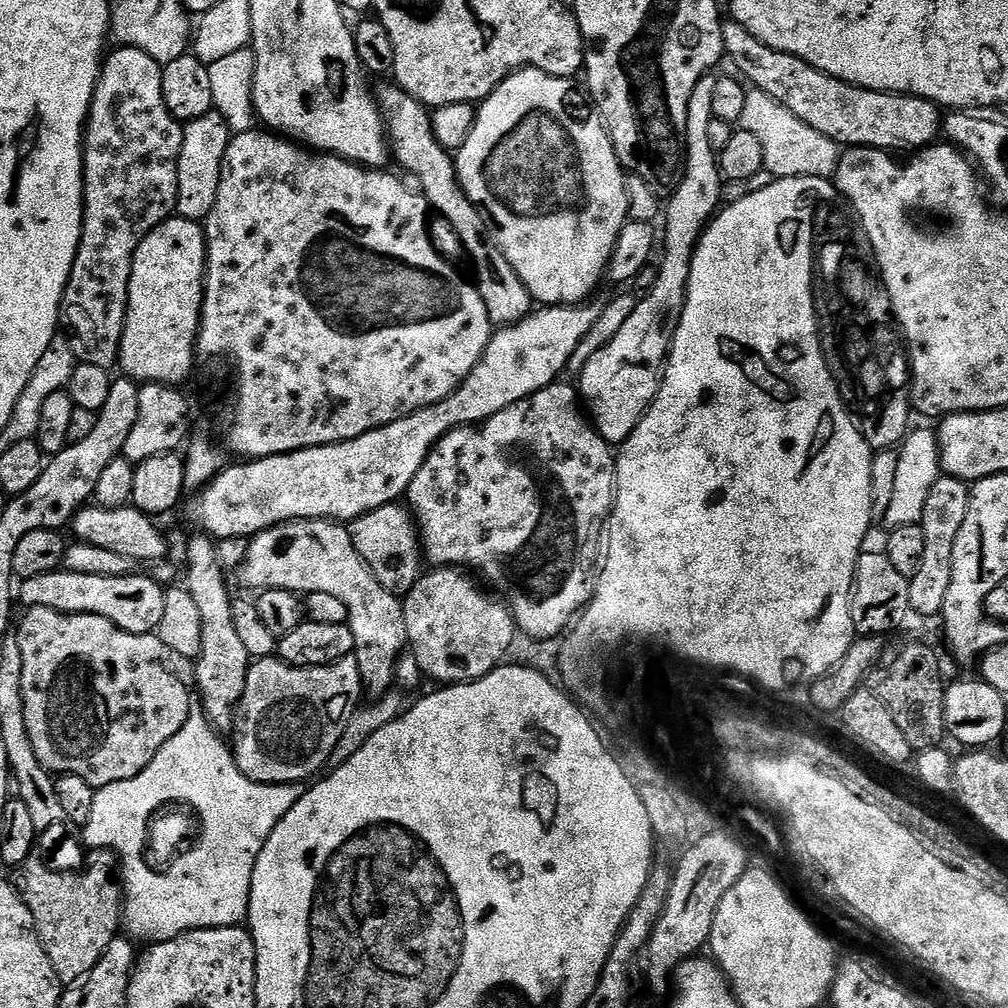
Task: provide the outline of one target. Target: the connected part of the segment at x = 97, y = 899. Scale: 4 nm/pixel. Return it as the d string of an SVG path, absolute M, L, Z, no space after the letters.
M33 858L22 865L19 873L18 891L26 902L30 914L36 923L36 933L40 935L42 946L58 974L61 985L72 986L83 981L94 970L94 966L110 946L112 940L117 939L122 928L122 888L117 877L112 876L104 868L85 867L81 871L70 873L56 873L46 867L39 858Z

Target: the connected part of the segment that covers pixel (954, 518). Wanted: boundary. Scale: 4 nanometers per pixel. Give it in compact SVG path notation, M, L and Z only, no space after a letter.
M941 475L940 480L934 482L926 498L926 506L922 509L919 523L926 538L926 551L922 553L918 574L911 576L908 581L910 586L908 607L913 613L936 617L943 613L946 590L950 590L950 570L954 570L954 542L958 542L958 530L962 530L962 522L966 522L966 510L970 510L971 497L971 487L958 478Z

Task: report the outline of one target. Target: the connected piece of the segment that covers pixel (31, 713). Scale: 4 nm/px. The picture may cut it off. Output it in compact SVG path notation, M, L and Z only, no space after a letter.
M30 608L23 614L25 616L21 618L18 629L22 648L22 698L26 710L26 730L29 731L38 762L51 774L86 778L86 782L90 782L90 786L95 789L105 788L114 782L126 782L126 778L142 774L142 770L150 766L154 754L158 754L158 750L162 750L162 746L166 746L166 742L170 742L170 738L174 738L182 726L186 726L188 717L194 711L194 696L190 688L188 693L187 686L164 665L166 649L159 635L130 634L114 626L114 622L94 614L66 614L49 608Z

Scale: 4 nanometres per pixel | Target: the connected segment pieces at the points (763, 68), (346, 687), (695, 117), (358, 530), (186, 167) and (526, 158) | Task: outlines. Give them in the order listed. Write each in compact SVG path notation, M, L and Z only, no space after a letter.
M728 18L723 21L722 46L726 60L737 68L735 71L753 89L764 91L794 118L800 119L806 126L832 139L839 146L923 150L937 143L939 136L936 135L941 135L942 112L930 101L921 96L875 92L842 82L802 62L802 58L794 58L794 54L786 54L758 42L758 38L750 35L746 26L737 20Z
M355 655L313 668L296 668L279 658L257 659L249 667L246 690L236 709L236 722L230 736L236 765L246 778L259 784L299 784L311 781L317 775L315 772L327 765L334 746L338 746L338 738L342 738L346 722L350 722L361 703L360 696L362 685Z
M708 110L696 111L689 111L688 132L684 136L684 180L671 193L669 200L672 201L666 204L668 221L664 224L664 232L662 228L662 255L659 257L660 269L656 272L656 281L651 281L648 293L637 299L634 312L613 340L593 354L578 372L579 399L601 438L613 446L623 445L630 434L634 434L660 388L672 339L682 318L696 245L700 243L706 225L721 207L720 161L717 152L710 146L708 133L712 113Z
M400 502L387 504L351 521L350 531L354 550L358 550L374 578L378 578L378 582L382 582L382 586L395 596L407 596L422 575L422 545L411 511Z
M215 110L184 124L182 154L178 158L178 202L175 210L179 219L203 222L208 219L210 210L214 210L214 201L218 198L218 182L222 178L222 162L226 158L229 139L226 122Z
M521 68L520 71L513 72L488 97L479 101L474 130L470 130L470 138L466 138L466 142L454 154L456 179L459 180L466 198L470 198L472 205L483 214L492 239L496 241L502 254L506 254L506 262L514 266L518 278L522 278L533 301L540 306L585 303L591 297L588 295L599 286L600 279L602 281L605 279L608 263L614 254L614 246L618 242L618 234L622 234L622 226L630 219L624 185L626 173L620 166L619 158L616 157L612 140L604 126L604 119L597 112L596 105L592 103L587 91L581 85L579 88L576 82L572 78L551 76L537 68Z

